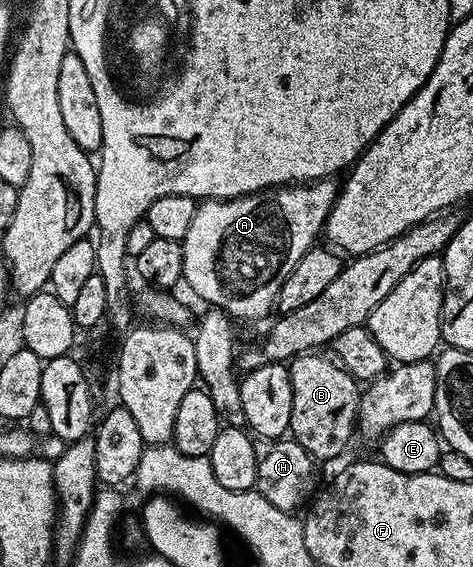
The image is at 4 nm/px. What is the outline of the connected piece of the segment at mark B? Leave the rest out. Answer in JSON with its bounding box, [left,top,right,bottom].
[288,352,362,463]

